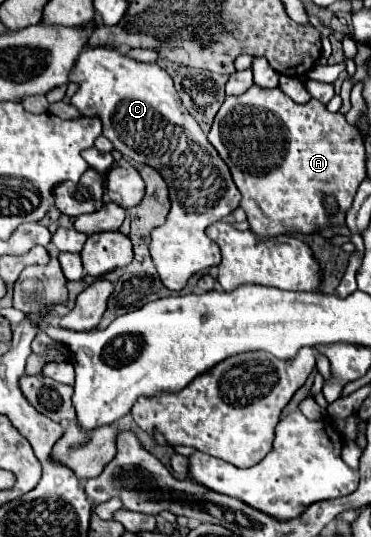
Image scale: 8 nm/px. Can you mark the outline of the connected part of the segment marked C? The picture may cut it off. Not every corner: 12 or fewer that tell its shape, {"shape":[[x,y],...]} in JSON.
{"shape":[[86,45],[72,105],[126,159],[158,169],[164,287],[216,267],[206,227],[240,205],[170,75]]}

